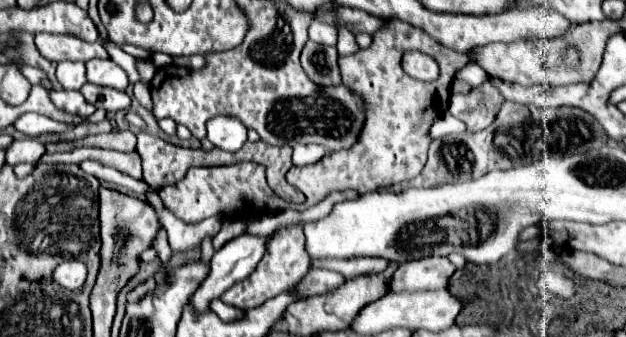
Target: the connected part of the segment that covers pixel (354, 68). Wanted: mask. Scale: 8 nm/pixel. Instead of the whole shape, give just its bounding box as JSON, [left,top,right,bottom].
[288,19,470,211]

